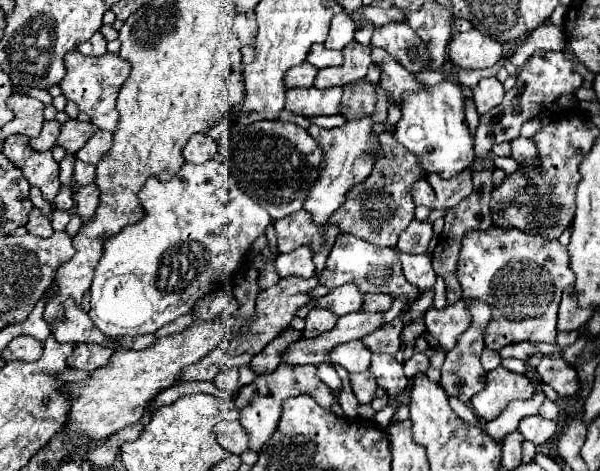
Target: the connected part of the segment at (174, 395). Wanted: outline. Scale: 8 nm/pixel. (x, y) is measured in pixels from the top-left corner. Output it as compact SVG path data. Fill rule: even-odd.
M212 382L179 383L161 391L148 407L149 411L153 413L157 408L172 404L177 398L193 393L206 393L223 399L232 399L234 397L234 395L229 395L225 391L218 390Z

